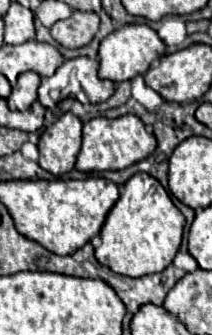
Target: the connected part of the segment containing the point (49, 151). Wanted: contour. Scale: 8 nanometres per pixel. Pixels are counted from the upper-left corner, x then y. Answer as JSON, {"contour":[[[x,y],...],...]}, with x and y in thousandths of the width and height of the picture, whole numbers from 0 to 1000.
{"contour":[[[302,337],[189,403],[179,493],[264,528],[340,510],[377,457],[377,421],[387,361],[340,337]]]}

